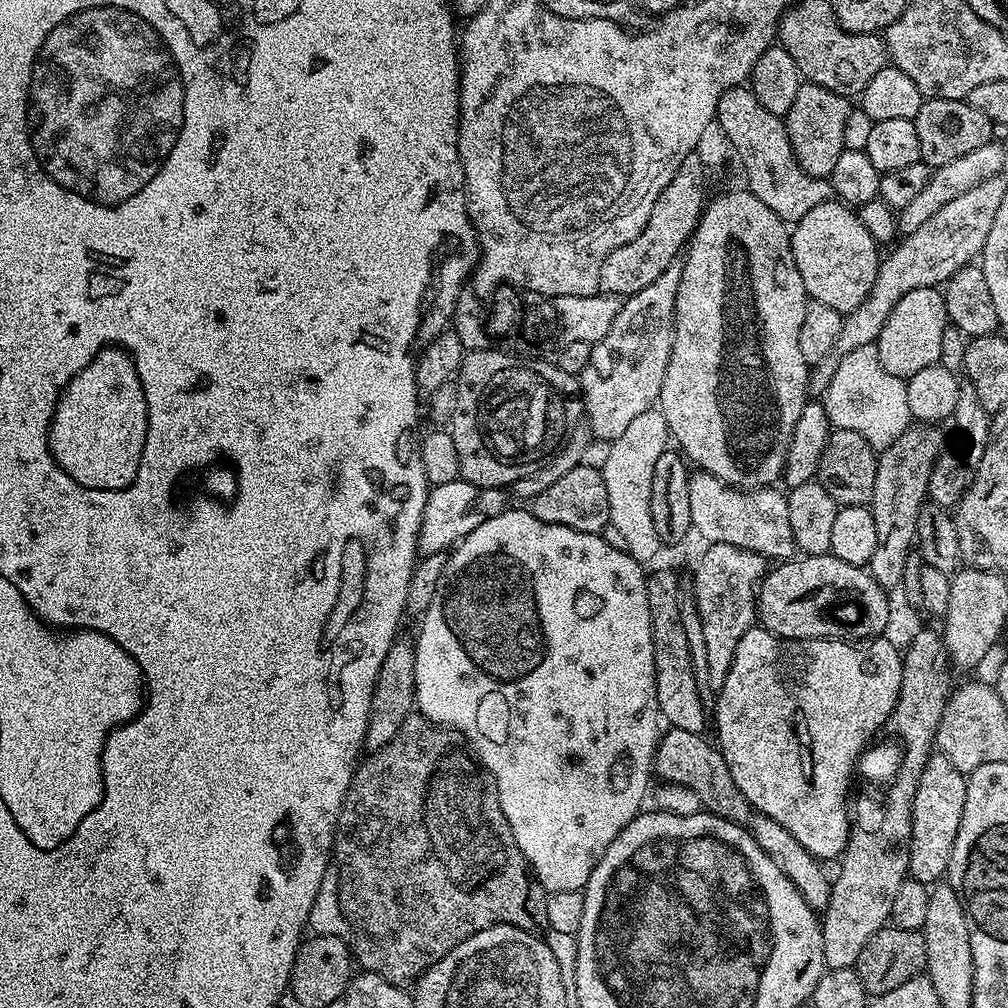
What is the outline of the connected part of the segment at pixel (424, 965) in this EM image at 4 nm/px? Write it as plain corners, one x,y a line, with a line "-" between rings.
419,714
408,716
389,744
382,746
377,752
365,755
359,761
356,775
352,777
352,785
349,786
344,799
344,808
336,820
334,866
340,871
340,905
342,914
346,914
352,955
355,963
363,971
378,974
391,984
411,985
419,980
427,968
434,966
434,962
450,954
450,950
454,950
454,946
458,946
466,938
478,934
478,930
486,930
495,924
509,924
535,933
546,925
544,887
534,882
530,875
530,865
510,830
510,822
506,822
506,814
498,798
496,780
485,770
469,748
470,745
461,732
433,724
431,720

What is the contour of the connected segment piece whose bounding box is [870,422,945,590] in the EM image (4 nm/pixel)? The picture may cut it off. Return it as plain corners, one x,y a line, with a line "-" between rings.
913,423
897,438
890,447
879,453
874,474
874,494
872,495
871,510
874,518
874,531
878,533
878,542
874,546
874,554
870,561
870,571
880,587
889,590
902,584
903,571
906,567
908,553
913,551
916,539
916,518
920,507
926,502
930,470
934,470
934,462
945,447
944,436
935,423

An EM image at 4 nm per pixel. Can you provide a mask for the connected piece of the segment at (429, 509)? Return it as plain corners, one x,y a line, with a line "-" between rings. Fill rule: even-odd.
459,478
437,484
429,491
428,501
424,507
424,521
420,527
419,551
424,556
447,553
449,549
465,540
482,522
490,522
509,507
510,496
505,489
474,486

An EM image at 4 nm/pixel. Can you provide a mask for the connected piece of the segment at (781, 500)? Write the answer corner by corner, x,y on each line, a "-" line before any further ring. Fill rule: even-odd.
693,471
689,475
690,482
690,518
695,535
700,535
708,544
729,544
738,546
742,550
750,550
754,554
765,558
788,558
797,551
794,534
790,530
788,517
788,497
779,487
754,488
741,490
731,484
723,484
714,474
709,472

